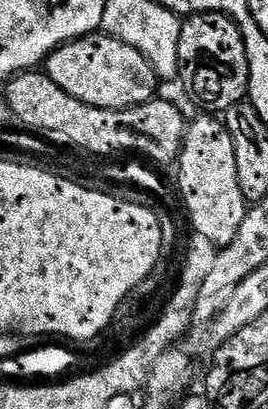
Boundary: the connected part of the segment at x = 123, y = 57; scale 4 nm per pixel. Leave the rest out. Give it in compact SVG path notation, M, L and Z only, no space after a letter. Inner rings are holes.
M102 31L91 33L88 37L77 37L75 41L68 41L54 50L44 62L44 72L52 79L52 83L56 83L56 87L68 91L72 99L80 99L80 103L88 103L101 109L131 109L133 105L143 105L145 101L155 100L157 93L154 92L160 86L158 73L144 54L136 51L136 47L126 41Z

